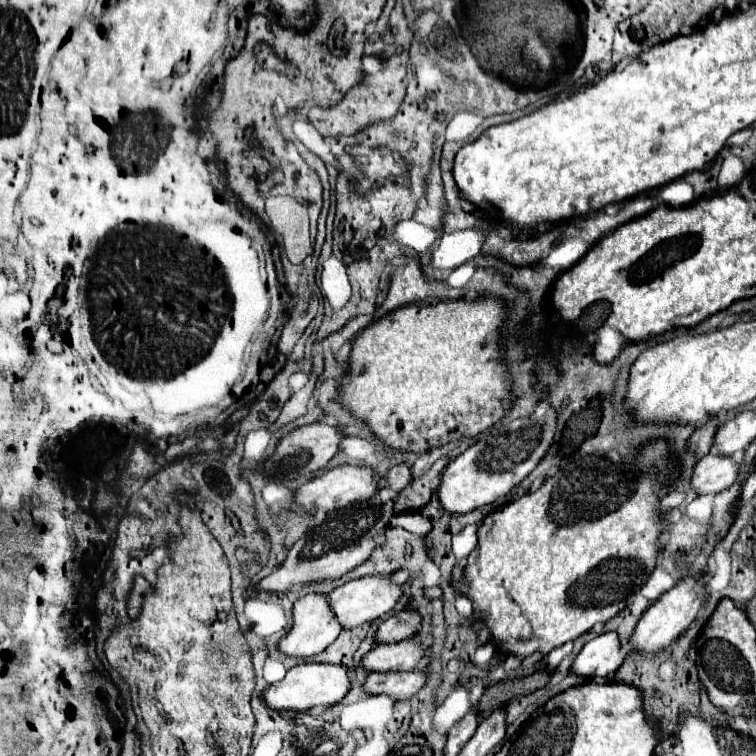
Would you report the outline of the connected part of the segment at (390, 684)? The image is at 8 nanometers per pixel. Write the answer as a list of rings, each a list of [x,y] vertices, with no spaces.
[[[389,671],[369,673],[363,691],[369,695],[387,695],[395,701],[405,701],[415,695],[425,683],[425,671]]]

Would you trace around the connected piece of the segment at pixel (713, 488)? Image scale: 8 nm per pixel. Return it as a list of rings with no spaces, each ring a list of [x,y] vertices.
[[[707,453],[695,467],[691,475],[693,491],[703,495],[717,495],[733,485],[737,477],[737,463],[733,459]]]

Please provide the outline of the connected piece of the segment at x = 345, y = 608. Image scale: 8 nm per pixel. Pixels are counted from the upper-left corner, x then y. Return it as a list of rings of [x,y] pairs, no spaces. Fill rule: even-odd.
[[[369,575],[369,577],[349,581],[337,589],[333,589],[329,595],[329,605],[331,605],[333,615],[339,621],[341,629],[353,629],[353,627],[359,627],[363,623],[369,623],[369,621],[383,617],[387,611],[391,611],[395,607],[399,597],[401,597],[401,587],[393,585],[389,581],[389,577]]]

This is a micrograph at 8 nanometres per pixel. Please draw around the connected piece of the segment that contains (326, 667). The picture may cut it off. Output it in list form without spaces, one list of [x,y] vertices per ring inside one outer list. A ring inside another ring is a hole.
[[[303,663],[303,665],[295,665],[293,669],[289,669],[287,675],[283,677],[283,681],[269,685],[263,691],[261,701],[277,713],[283,713],[283,711],[301,713],[301,711],[309,711],[313,707],[337,705],[345,697],[347,691],[349,691],[349,679],[347,679],[347,671],[343,665]]]

